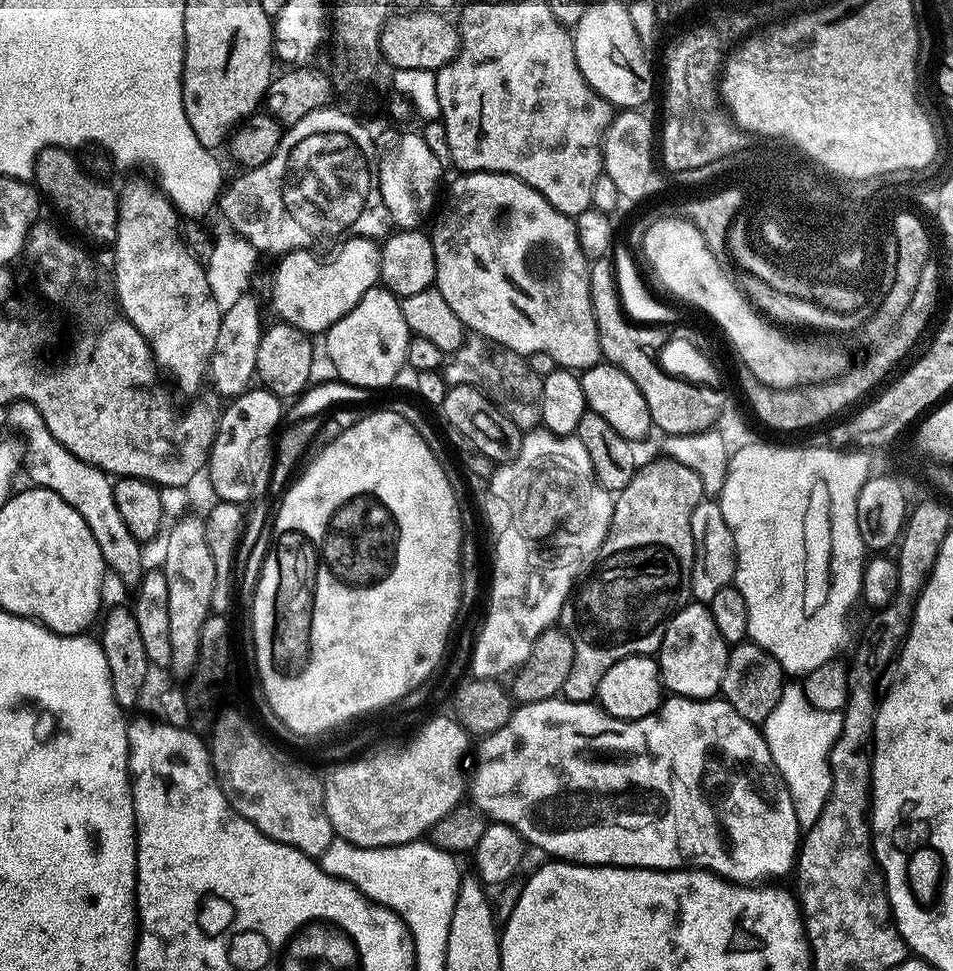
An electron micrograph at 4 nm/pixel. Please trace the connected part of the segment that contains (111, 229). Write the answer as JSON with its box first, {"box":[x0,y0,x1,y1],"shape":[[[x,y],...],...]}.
{"box":[33,147,120,241],"shape":[[[46,147],[36,156],[33,176],[37,189],[48,194],[51,202],[66,216],[69,224],[80,232],[89,232],[96,240],[111,241],[116,234],[120,197],[117,189],[104,180],[91,176],[67,148]]]}

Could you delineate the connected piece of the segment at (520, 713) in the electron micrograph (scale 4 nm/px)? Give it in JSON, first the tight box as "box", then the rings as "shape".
{"box":[470,695,802,886],"shape":[[[669,695],[659,712],[621,722],[592,702],[553,698],[513,707],[512,716],[501,729],[485,735],[476,752],[476,773],[470,776],[470,796],[489,821],[511,824],[513,830],[529,845],[549,852],[549,857],[573,864],[595,864],[618,868],[658,868],[661,870],[707,870],[734,884],[745,886],[768,882],[771,876],[784,876],[795,869],[802,839],[798,814],[790,790],[771,757],[763,731],[738,714],[723,698],[691,700],[689,696]]]}

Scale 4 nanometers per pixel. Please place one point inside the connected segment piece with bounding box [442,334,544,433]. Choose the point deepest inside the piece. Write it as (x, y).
(507, 380)

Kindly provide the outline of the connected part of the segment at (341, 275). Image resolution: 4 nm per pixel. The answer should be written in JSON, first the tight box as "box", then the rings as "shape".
{"box":[272,236,380,334],"shape":[[[366,236],[345,239],[336,256],[319,260],[312,250],[285,252],[272,280],[272,304],[281,321],[309,334],[327,333],[380,280],[380,244]]]}

